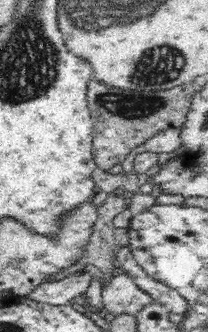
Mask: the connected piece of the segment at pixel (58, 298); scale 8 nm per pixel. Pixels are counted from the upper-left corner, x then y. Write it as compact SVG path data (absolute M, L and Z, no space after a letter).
M81 270L54 283L40 282L26 297L54 306L71 304L78 295L86 293L92 279L88 271Z

